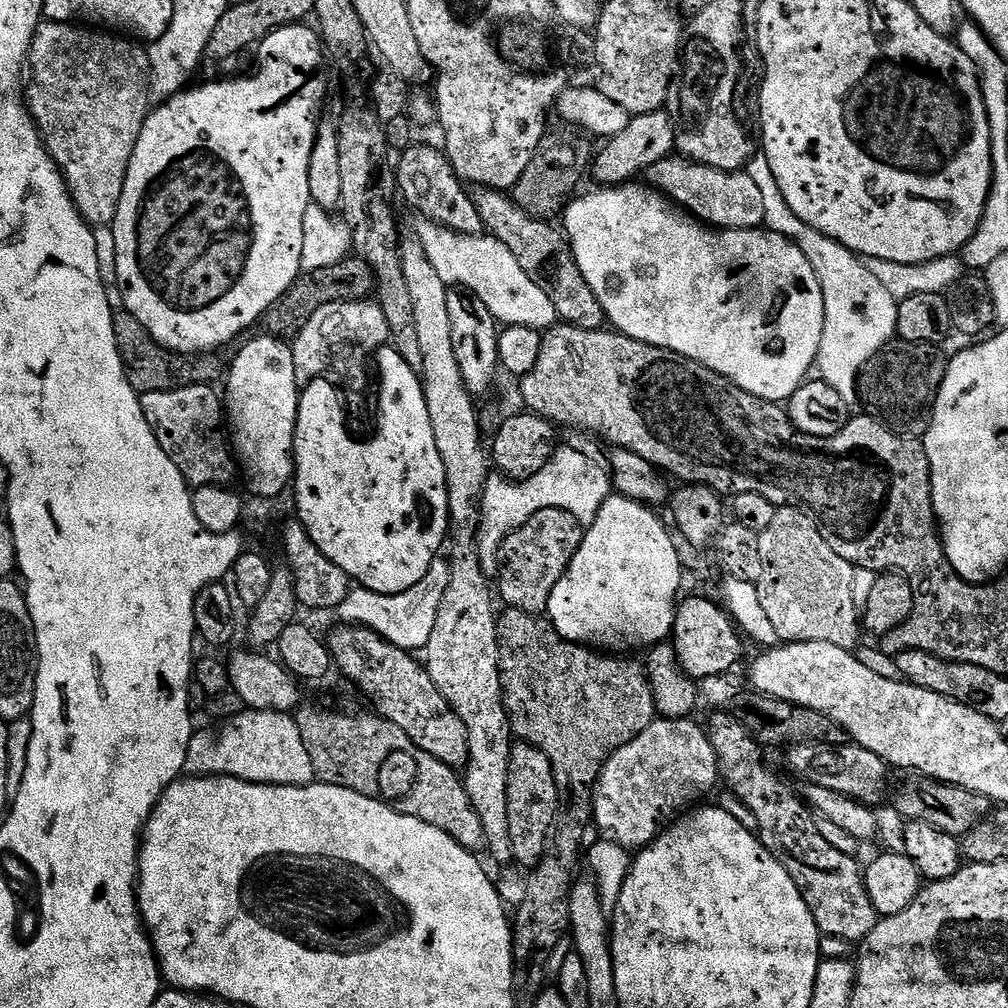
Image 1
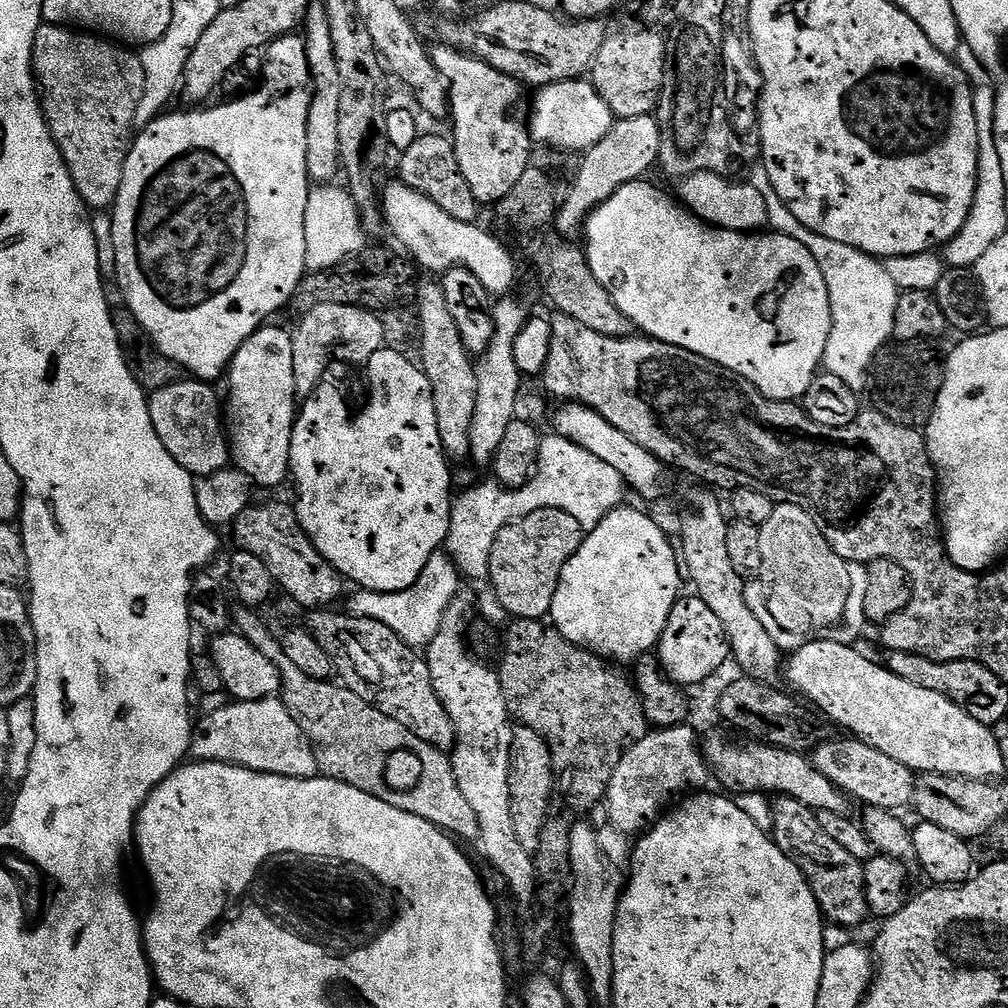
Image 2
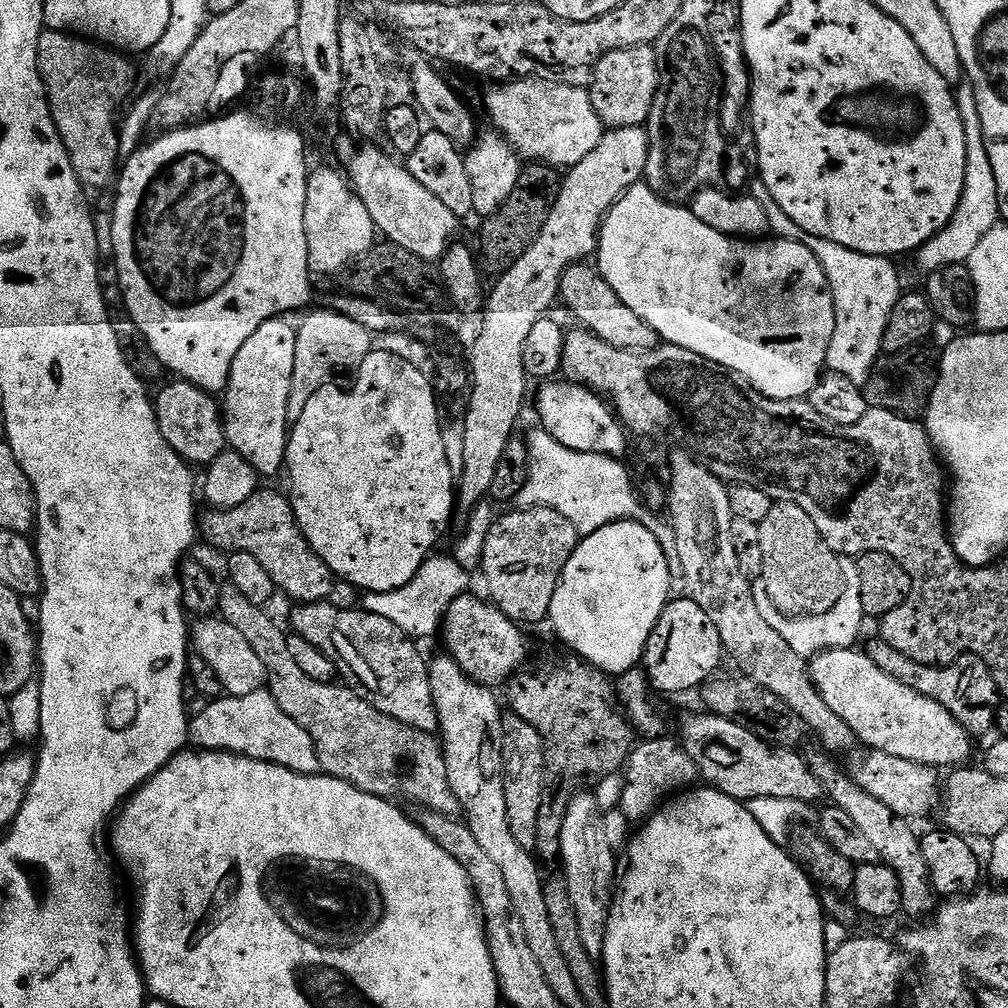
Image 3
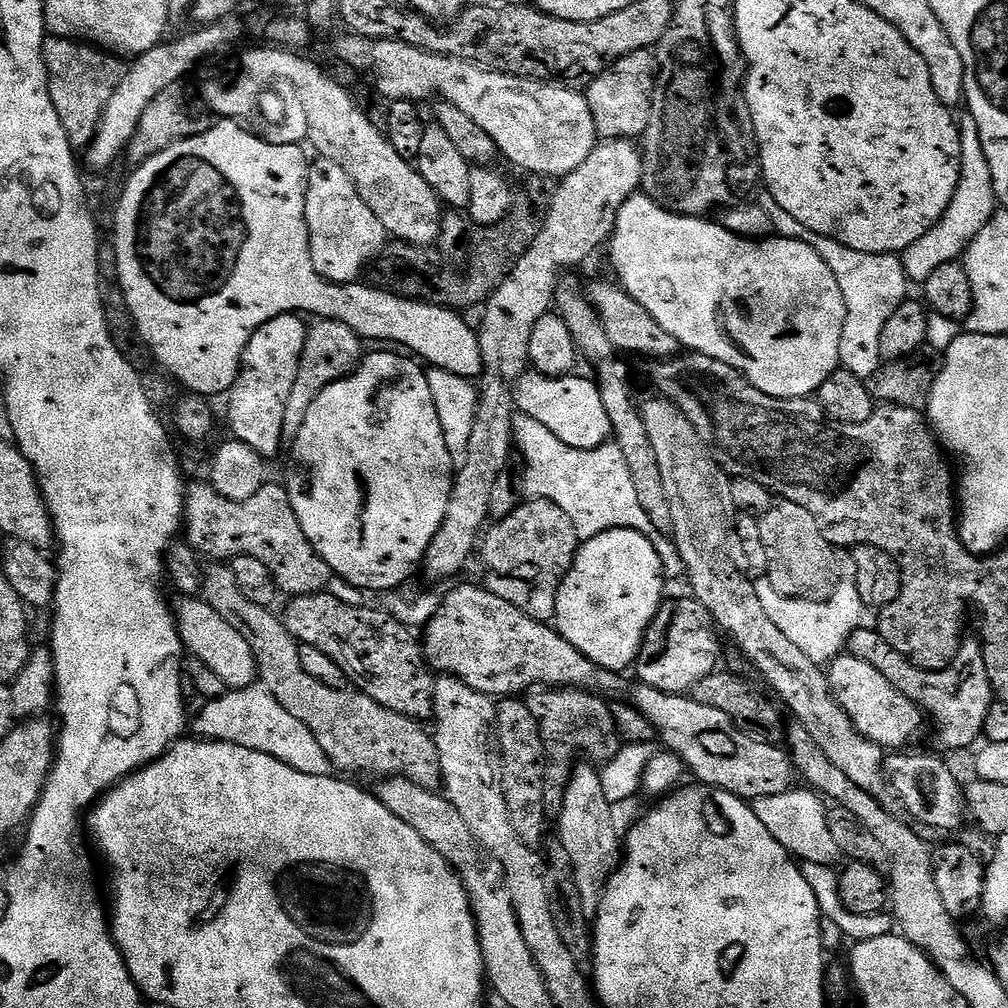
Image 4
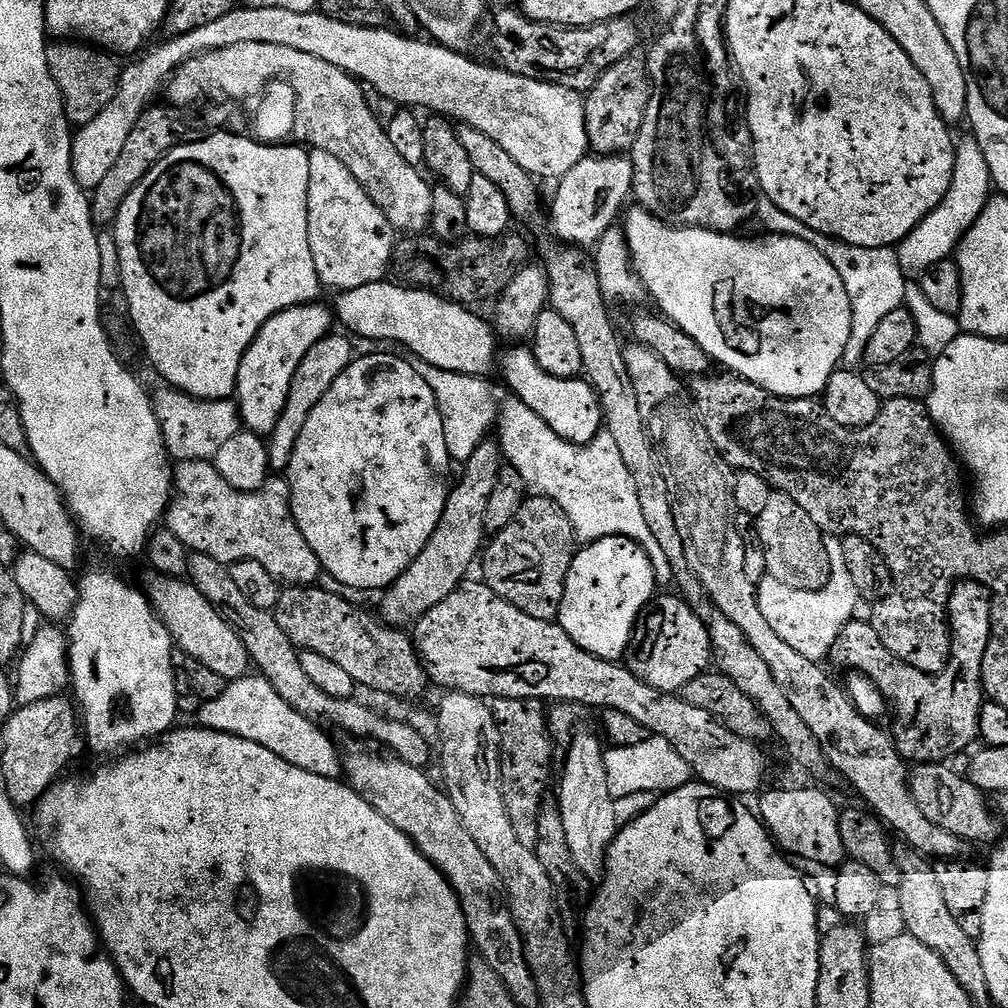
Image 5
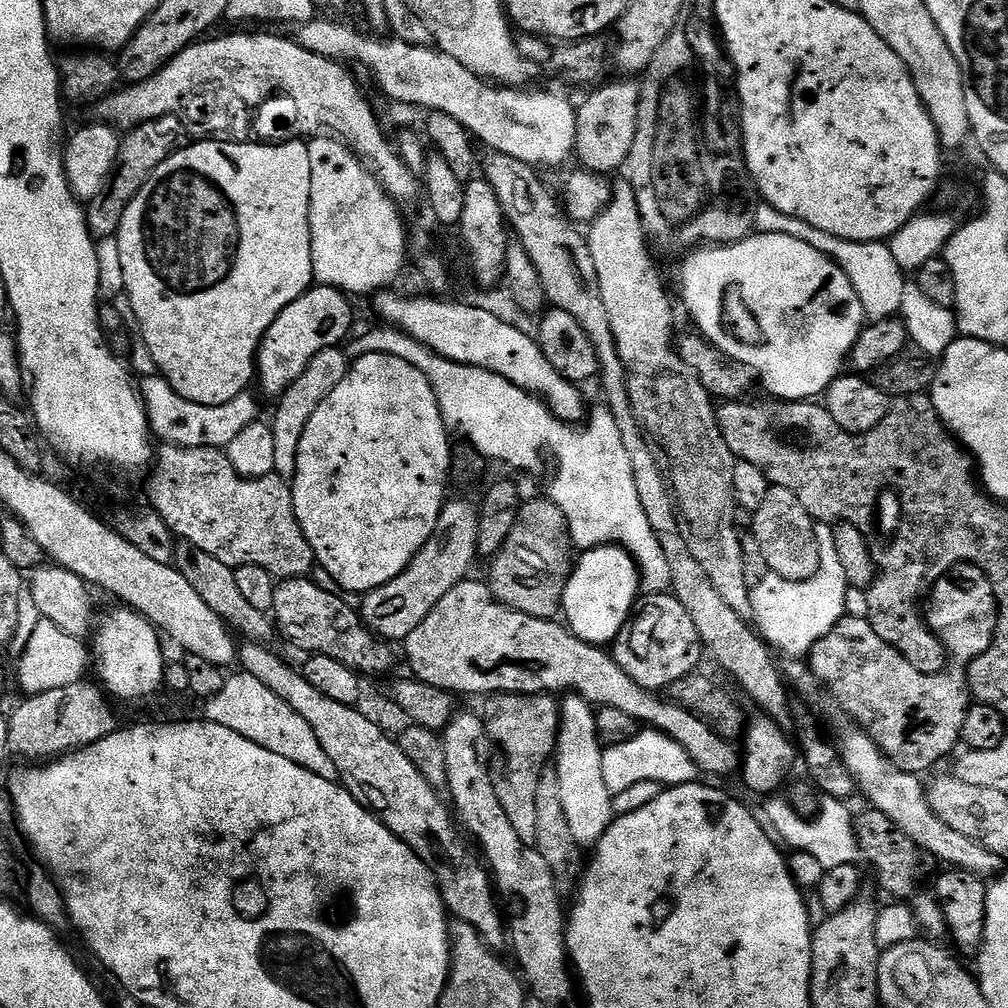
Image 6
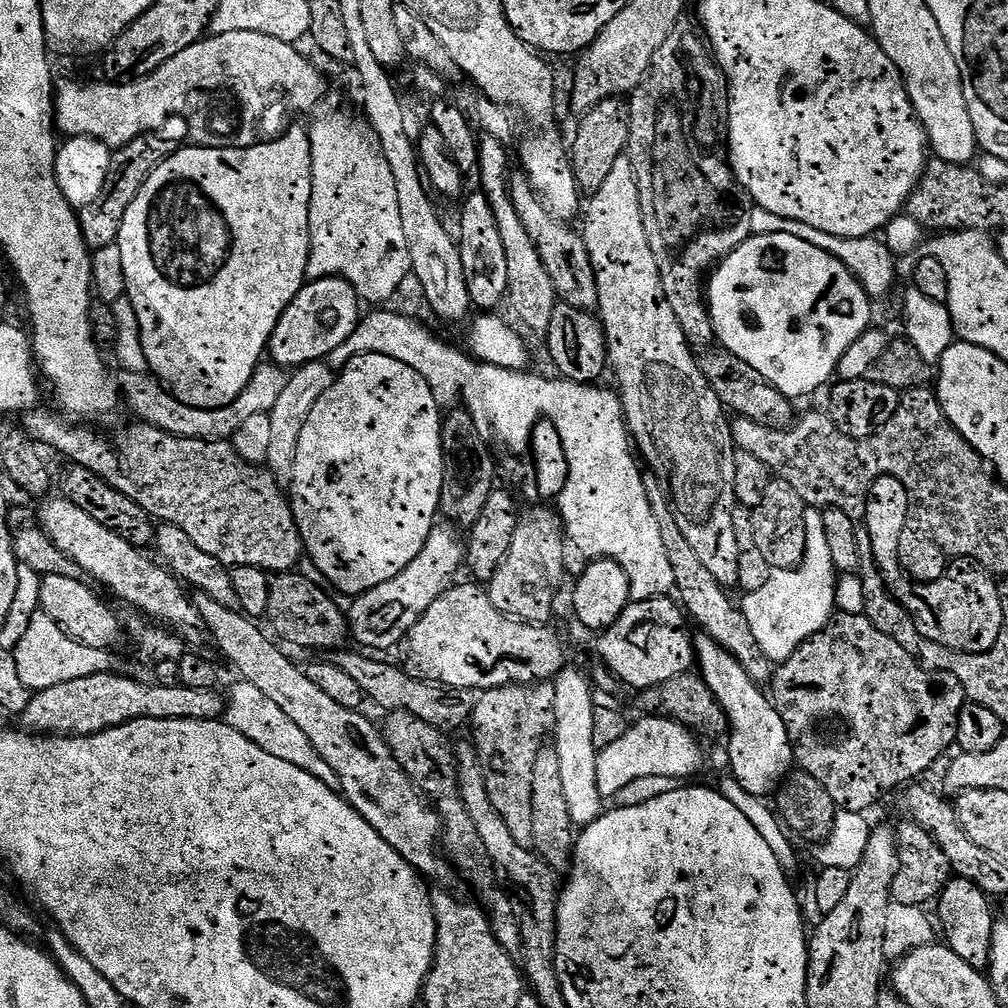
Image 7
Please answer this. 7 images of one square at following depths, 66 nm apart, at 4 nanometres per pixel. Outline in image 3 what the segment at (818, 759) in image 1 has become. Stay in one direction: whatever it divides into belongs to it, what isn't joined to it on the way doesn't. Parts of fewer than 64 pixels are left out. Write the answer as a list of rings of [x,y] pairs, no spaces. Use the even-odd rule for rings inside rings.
[[[853,750],[847,753],[846,771],[856,780],[866,794],[874,794],[878,802],[886,802],[894,814],[905,818],[912,816],[928,816],[937,811],[942,800],[942,780],[938,777],[937,769],[925,768],[918,762],[910,762],[906,758],[894,758],[894,754],[873,752],[871,750]]]

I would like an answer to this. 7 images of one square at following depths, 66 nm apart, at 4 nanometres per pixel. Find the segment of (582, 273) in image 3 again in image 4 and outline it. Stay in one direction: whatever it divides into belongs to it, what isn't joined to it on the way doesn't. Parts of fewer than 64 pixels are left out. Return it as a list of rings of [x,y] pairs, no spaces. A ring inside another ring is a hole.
[[[596,280],[592,285],[589,283],[586,291],[589,302],[594,306],[598,318],[602,322],[602,327],[606,330],[606,338],[610,338],[617,353],[633,352],[636,356],[649,356],[652,362],[671,360],[673,356],[677,355],[682,348],[678,338],[674,338],[674,334],[662,330],[662,326],[658,326],[658,322],[654,322],[650,310],[646,310],[646,306],[642,306],[642,302],[638,302],[631,294],[625,292],[619,283],[609,280]]]

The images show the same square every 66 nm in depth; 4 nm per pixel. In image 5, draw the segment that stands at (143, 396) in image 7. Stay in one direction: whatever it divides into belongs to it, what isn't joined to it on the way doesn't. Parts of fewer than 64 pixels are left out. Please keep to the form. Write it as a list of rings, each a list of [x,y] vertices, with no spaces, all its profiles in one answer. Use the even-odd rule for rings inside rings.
[[[160,386],[152,396],[152,409],[158,418],[162,430],[164,445],[173,461],[210,460],[215,461],[218,450],[234,434],[242,431],[240,410],[235,399],[195,400],[184,392],[178,392],[171,386]]]

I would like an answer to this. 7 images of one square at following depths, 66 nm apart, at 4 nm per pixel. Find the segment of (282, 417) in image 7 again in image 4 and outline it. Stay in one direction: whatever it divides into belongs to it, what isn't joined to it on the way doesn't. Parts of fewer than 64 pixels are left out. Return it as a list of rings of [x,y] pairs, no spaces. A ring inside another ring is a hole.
[[[320,320],[308,329],[306,346],[302,350],[302,358],[298,366],[298,378],[294,378],[294,386],[290,389],[290,398],[286,398],[286,418],[282,418],[282,434],[285,441],[298,438],[298,430],[302,430],[302,421],[306,418],[310,406],[314,406],[314,398],[326,390],[335,380],[343,380],[349,372],[355,372],[361,359],[362,341],[350,326],[342,326],[342,322]]]

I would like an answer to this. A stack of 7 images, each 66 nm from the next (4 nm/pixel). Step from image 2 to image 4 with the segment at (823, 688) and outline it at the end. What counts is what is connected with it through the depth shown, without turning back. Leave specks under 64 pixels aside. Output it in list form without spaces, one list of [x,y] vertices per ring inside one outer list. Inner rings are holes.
[[[841,654],[827,665],[828,685],[842,710],[866,739],[885,750],[904,750],[920,732],[920,723],[926,716],[910,698],[906,698],[870,662],[851,654]]]

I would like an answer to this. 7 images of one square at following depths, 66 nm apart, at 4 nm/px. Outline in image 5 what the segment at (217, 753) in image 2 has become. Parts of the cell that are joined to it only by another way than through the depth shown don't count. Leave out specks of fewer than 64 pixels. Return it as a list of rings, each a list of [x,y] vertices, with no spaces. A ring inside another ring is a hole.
[[[249,674],[225,683],[218,698],[203,701],[199,707],[199,727],[246,738],[246,742],[266,746],[270,754],[278,754],[278,758],[290,762],[290,766],[298,766],[298,770],[306,770],[310,774],[318,774],[331,780],[341,779],[342,754],[323,732],[325,729],[317,721],[307,720],[305,716],[298,714],[298,710],[294,710],[284,701],[282,694],[278,694],[278,690],[270,686],[265,676]]]

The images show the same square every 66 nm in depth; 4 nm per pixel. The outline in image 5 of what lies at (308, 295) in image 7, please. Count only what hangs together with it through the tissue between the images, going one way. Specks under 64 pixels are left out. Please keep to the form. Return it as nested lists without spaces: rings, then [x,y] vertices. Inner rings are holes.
[[[313,302],[282,310],[264,323],[262,330],[246,350],[236,379],[234,399],[240,410],[241,425],[247,431],[258,434],[261,438],[271,437],[286,406],[290,382],[294,382],[294,374],[298,374],[298,366],[302,366],[302,358],[310,354],[310,346],[333,331],[332,320],[334,324],[334,312],[329,305],[327,308],[324,302]]]

